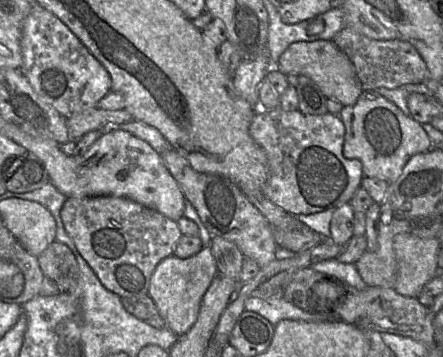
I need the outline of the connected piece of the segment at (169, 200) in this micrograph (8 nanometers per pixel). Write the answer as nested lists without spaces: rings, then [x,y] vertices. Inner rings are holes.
[[[119,127],[106,130],[81,156],[29,153],[43,162],[49,182],[67,198],[112,195],[131,199],[174,221],[184,216],[185,197],[161,155],[146,141]]]

